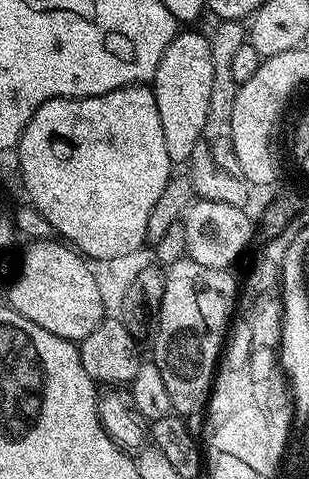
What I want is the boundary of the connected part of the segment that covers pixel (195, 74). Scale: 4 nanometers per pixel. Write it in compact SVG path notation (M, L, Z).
M180 30L167 46L155 70L153 90L157 113L161 113L161 130L165 132L165 149L169 149L172 164L183 163L200 146L209 115L209 96L213 90L213 73L217 66L211 40L199 31Z

